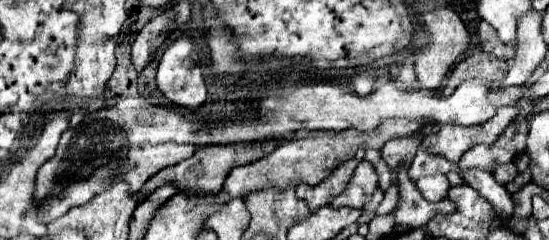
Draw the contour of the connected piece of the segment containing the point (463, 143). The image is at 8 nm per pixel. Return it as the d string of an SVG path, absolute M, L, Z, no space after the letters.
M500 106L496 116L480 126L458 126L458 124L440 124L438 132L424 138L424 146L432 148L432 152L446 156L450 162L458 162L464 152L468 152L476 144L490 146L504 128L518 116L516 106Z

